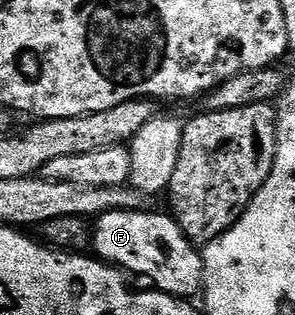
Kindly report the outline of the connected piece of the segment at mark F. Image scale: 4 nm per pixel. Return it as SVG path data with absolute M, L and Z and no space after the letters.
M142 210L109 211L97 216L92 223L93 254L101 262L109 264L115 269L121 269L123 272L131 271L132 274L147 279L150 282L147 284L153 285L166 295L175 297L197 296L202 280L202 256L199 248L190 242L190 238L183 233L178 223L169 214L153 215L150 211Z

